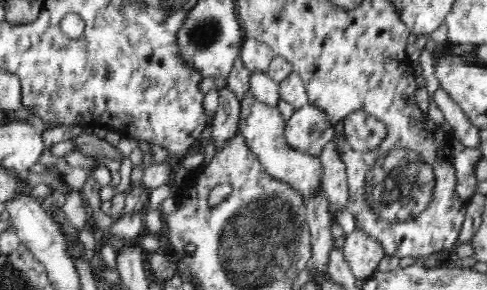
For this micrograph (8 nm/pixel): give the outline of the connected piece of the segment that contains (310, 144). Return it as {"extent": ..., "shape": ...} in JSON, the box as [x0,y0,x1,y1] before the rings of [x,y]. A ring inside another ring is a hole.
{"extent":[284,103,334,156],"shape":[[[308,103],[295,110],[290,119],[286,121],[284,136],[293,150],[304,150],[305,153],[319,156],[325,145],[334,139],[334,129],[329,123],[327,114]]]}

